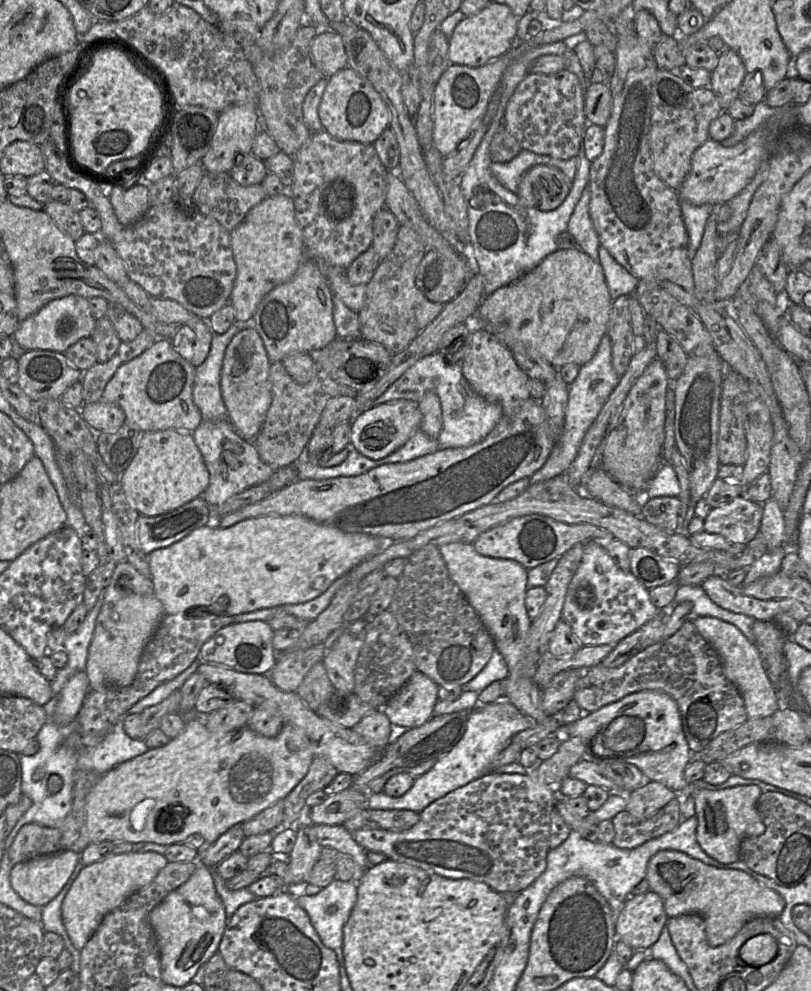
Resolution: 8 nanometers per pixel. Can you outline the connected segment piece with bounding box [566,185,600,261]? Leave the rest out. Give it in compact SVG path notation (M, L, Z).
M587 185L577 202L569 220L567 233L571 234L579 248L593 260L599 261L598 249L600 241L589 213L590 188Z

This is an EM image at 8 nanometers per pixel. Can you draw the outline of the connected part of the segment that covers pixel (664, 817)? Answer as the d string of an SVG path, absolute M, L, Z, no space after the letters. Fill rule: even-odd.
M677 795L651 818L640 820L627 811L621 811L611 821L615 836L612 842L620 849L634 849L645 842L675 830L686 820L681 816L682 797Z

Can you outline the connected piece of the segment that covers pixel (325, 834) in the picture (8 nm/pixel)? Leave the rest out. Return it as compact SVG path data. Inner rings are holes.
M314 825L314 833L322 847L330 847L350 856L357 865L359 875L371 867L368 852L356 842L353 833L343 825Z

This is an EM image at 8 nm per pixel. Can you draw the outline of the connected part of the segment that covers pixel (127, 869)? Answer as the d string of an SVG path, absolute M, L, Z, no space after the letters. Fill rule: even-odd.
M132 851L118 855L112 853L103 860L85 866L72 883L61 907L63 925L75 948L81 951L104 917L132 894L148 886L167 863L162 854Z

